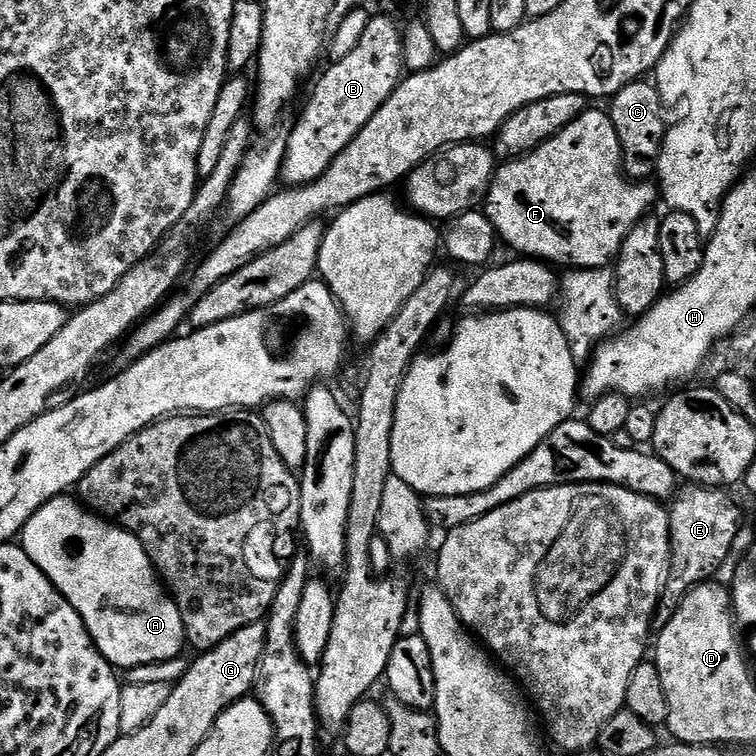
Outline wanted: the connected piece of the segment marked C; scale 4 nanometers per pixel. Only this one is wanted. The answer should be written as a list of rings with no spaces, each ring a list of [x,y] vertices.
[[[641,78],[628,84],[611,97],[610,115],[614,122],[614,130],[618,130],[618,142],[624,159],[624,174],[633,182],[644,182],[655,177],[660,151],[664,145],[664,111],[666,105],[655,83]]]

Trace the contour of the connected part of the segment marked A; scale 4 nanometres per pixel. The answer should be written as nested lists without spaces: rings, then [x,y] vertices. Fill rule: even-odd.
[[[68,494],[55,496],[29,518],[22,533],[25,554],[48,575],[48,581],[68,599],[70,606],[78,610],[96,649],[109,664],[127,670],[150,662],[166,662],[181,655],[186,641],[180,611],[157,576],[156,567],[150,562],[140,539],[89,510],[79,499],[71,500],[70,497]]]

